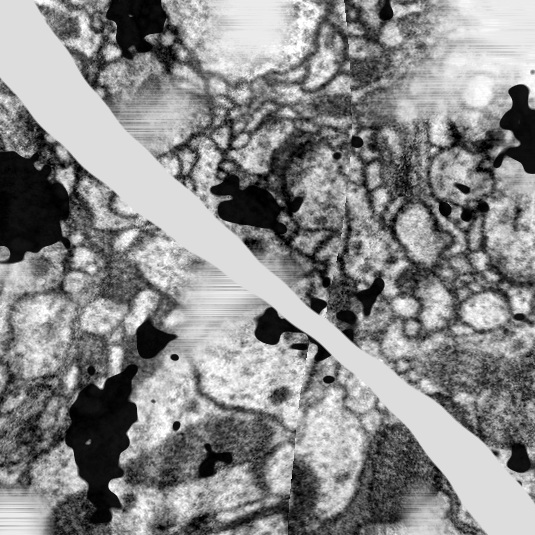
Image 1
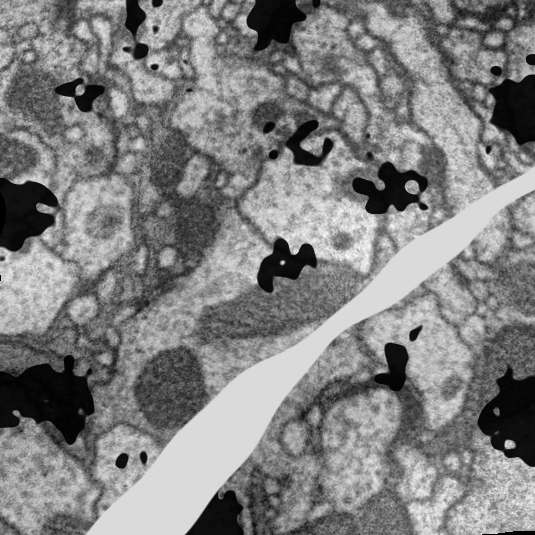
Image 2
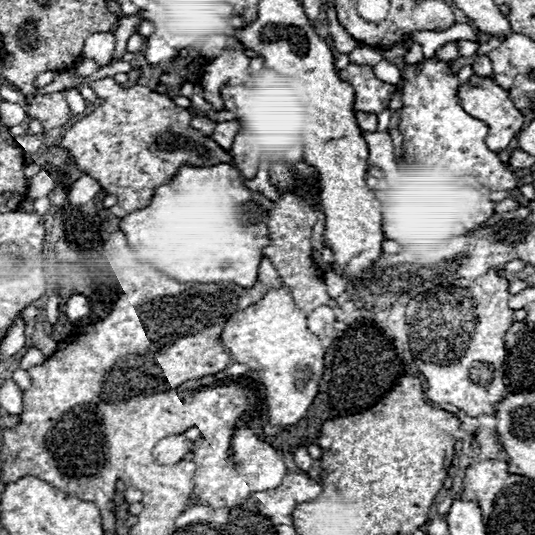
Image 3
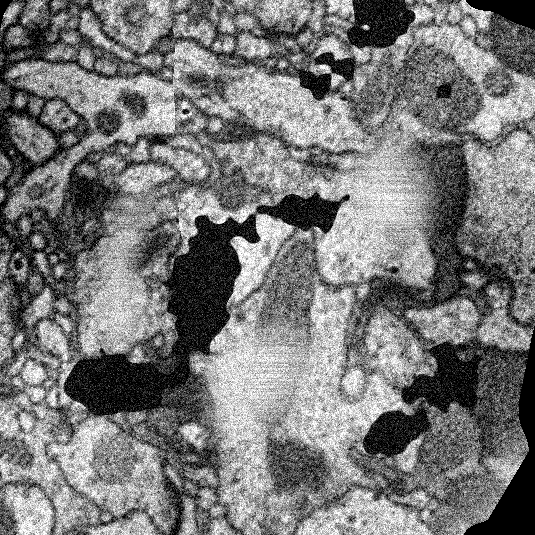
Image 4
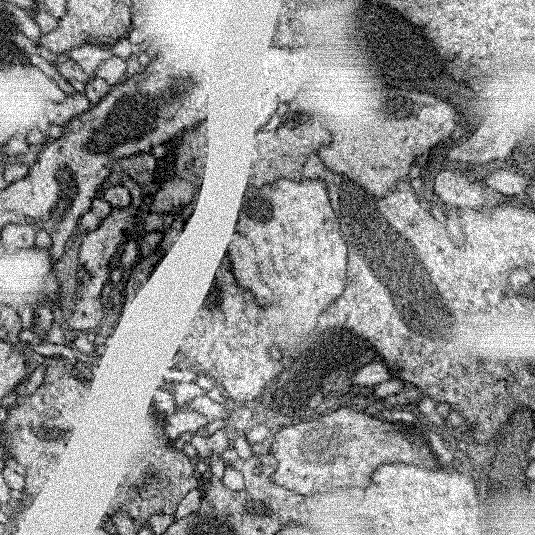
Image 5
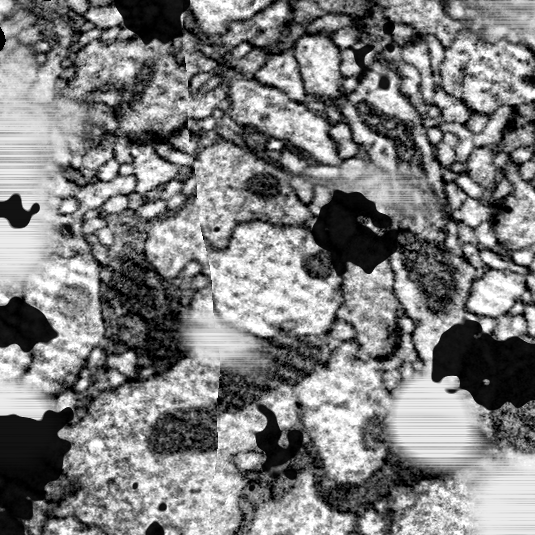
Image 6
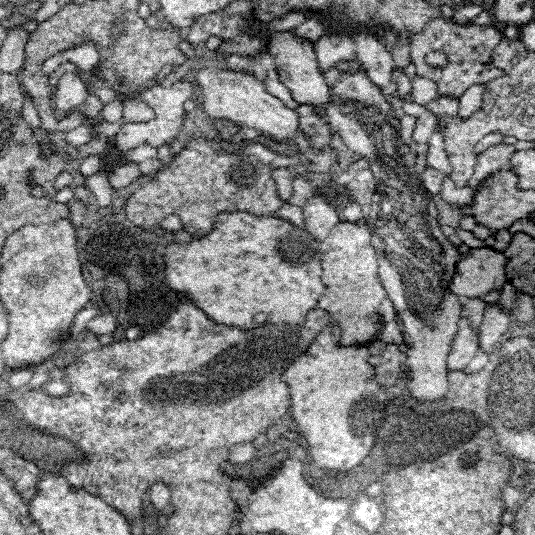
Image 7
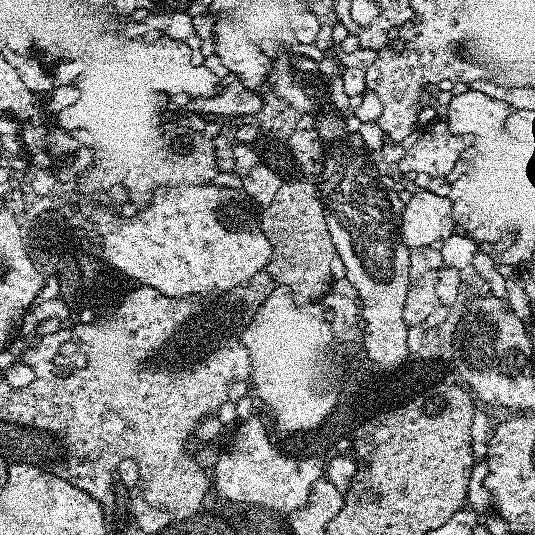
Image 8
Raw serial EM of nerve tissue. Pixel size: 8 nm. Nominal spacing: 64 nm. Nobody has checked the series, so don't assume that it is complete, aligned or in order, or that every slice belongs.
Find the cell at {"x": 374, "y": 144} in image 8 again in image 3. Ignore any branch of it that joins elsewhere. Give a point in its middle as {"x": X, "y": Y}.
{"x": 367, "y": 122}

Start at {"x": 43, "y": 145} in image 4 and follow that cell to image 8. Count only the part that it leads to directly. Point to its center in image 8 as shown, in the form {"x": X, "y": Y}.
{"x": 233, "y": 49}

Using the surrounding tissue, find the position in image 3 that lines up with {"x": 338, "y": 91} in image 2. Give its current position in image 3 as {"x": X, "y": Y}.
{"x": 239, "y": 126}

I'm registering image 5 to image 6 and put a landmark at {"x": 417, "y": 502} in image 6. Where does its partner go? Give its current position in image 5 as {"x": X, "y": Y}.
{"x": 465, "y": 51}

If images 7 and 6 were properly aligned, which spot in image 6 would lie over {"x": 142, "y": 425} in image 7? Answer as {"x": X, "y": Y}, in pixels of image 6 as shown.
{"x": 154, "y": 465}

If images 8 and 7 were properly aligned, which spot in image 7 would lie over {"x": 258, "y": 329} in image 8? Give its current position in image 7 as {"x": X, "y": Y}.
{"x": 301, "y": 364}

